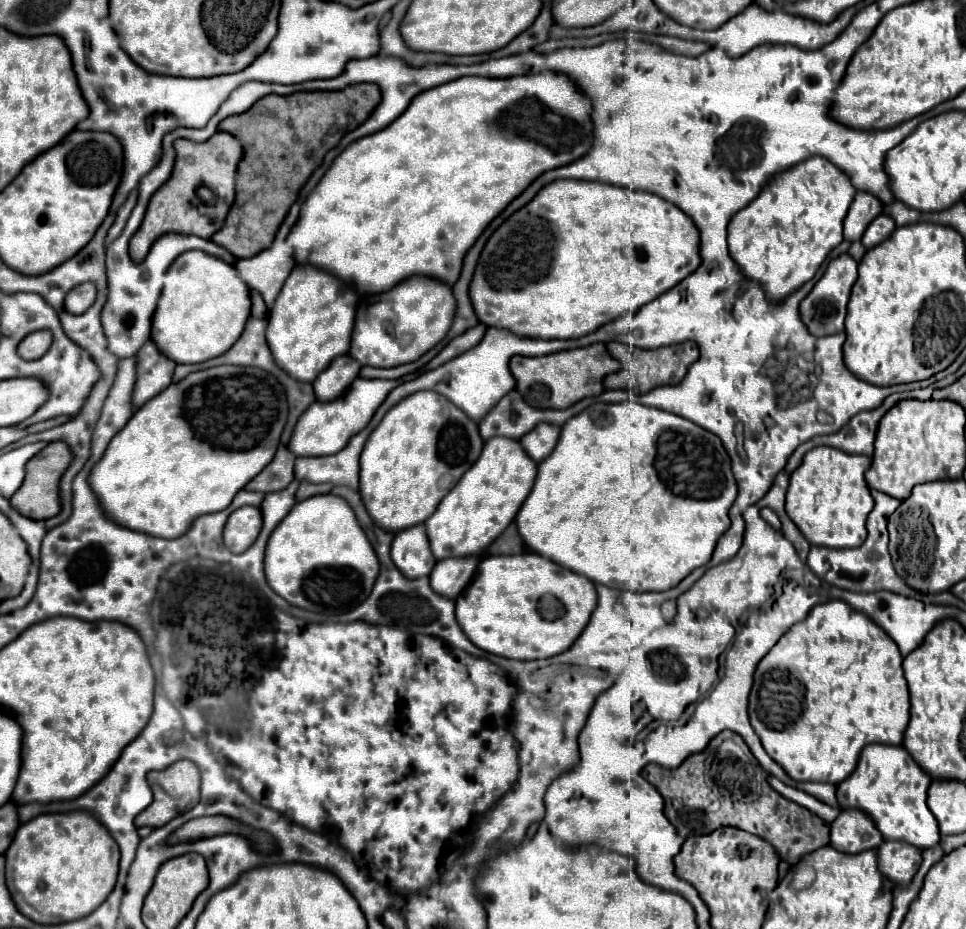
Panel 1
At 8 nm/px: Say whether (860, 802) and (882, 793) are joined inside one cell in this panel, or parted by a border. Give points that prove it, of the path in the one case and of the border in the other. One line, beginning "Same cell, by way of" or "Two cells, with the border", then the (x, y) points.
Same cell, by way of (864, 798)

